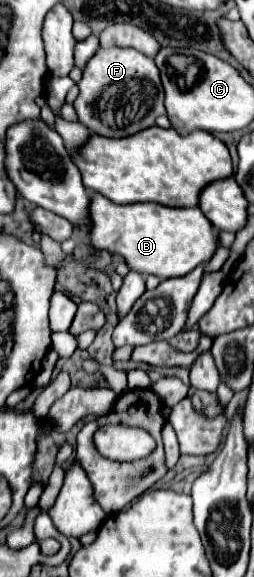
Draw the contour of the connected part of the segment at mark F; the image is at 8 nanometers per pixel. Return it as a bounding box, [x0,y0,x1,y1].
[74,48,166,138]

